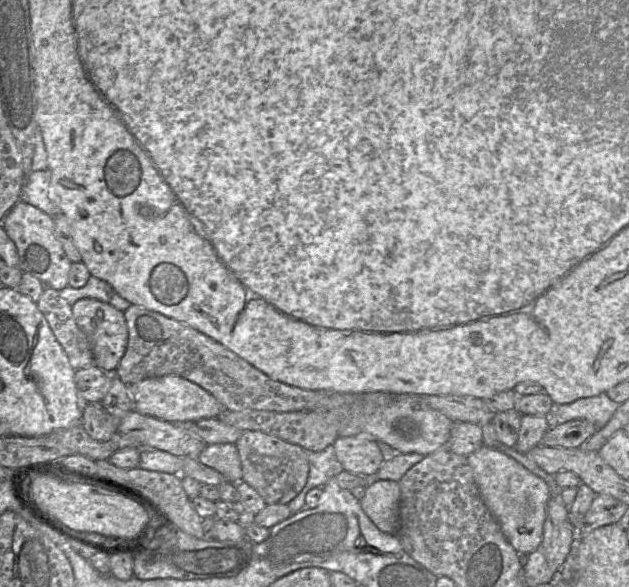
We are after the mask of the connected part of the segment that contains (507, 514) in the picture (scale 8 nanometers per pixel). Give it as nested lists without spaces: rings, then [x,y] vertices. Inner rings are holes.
[[[483,445],[466,458],[480,496],[506,539],[519,553],[536,551],[543,538],[546,505],[551,497],[549,485],[497,448]]]

